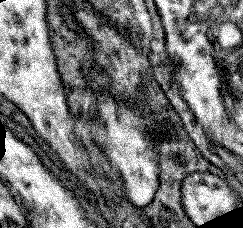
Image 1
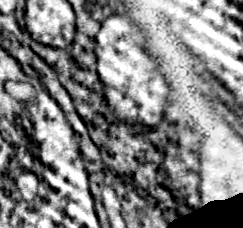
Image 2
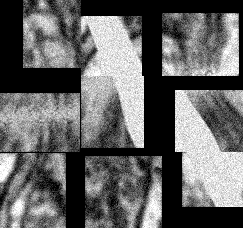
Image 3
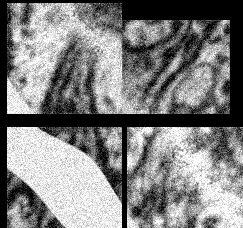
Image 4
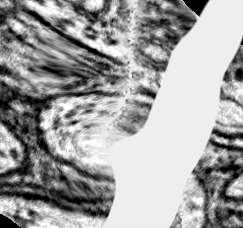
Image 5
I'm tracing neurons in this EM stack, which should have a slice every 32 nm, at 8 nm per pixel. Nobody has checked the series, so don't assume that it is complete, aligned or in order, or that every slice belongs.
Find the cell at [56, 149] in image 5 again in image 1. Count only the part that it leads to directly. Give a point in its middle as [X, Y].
[120, 130]

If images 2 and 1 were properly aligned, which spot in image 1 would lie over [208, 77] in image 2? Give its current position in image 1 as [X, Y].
[55, 167]

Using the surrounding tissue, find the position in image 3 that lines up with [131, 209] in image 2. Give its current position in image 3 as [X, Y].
[36, 216]

